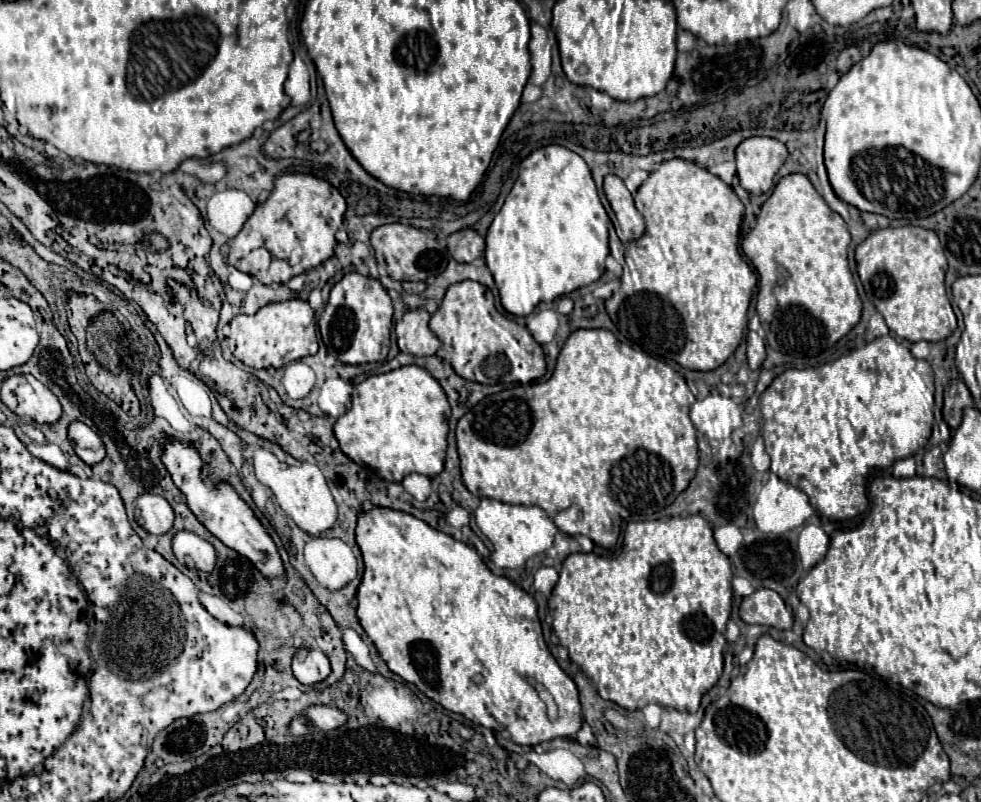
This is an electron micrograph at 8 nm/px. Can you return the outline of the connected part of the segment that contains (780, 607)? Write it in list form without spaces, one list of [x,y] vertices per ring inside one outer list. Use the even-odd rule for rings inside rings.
[[[757,589],[745,597],[739,607],[739,615],[745,623],[769,625],[775,629],[791,629],[793,613],[785,607],[785,601],[771,589]]]

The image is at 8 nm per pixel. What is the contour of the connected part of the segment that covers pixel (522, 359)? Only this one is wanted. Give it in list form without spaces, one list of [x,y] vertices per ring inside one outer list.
[[[463,281],[451,285],[429,327],[441,339],[443,353],[455,373],[467,381],[483,385],[531,383],[545,375],[545,353],[541,345],[531,337],[527,327],[519,327],[495,309],[491,291],[481,283]]]

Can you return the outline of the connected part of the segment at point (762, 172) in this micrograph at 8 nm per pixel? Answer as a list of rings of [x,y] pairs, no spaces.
[[[751,137],[737,147],[735,157],[741,187],[761,195],[773,187],[773,177],[787,159],[787,147],[771,137]]]

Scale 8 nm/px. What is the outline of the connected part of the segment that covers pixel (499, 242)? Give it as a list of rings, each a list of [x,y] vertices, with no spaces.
[[[547,145],[523,159],[519,165],[519,177],[485,237],[485,261],[495,279],[503,309],[517,317],[527,317],[539,303],[553,301],[595,283],[603,275],[605,259],[609,255],[609,222],[591,171],[577,153],[561,145]]]

